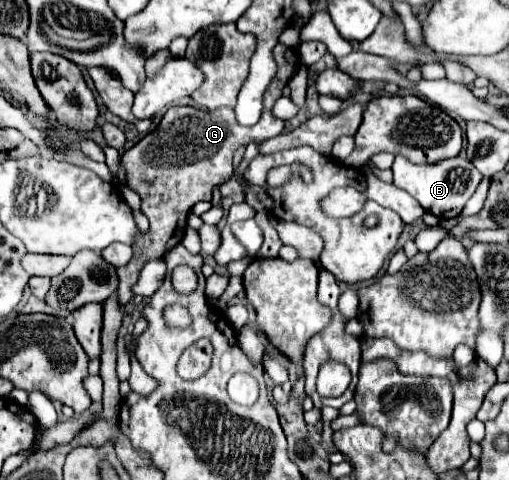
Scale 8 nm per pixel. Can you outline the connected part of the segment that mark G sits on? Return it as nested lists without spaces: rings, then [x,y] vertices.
[[[276,45],[274,61],[278,65],[278,71],[274,81],[266,87],[266,93],[262,97],[262,117],[256,125],[240,127],[232,107],[204,111],[192,105],[172,105],[158,123],[158,127],[122,155],[120,165],[126,171],[126,185],[140,195],[140,211],[150,221],[148,231],[136,235],[136,241],[132,245],[134,257],[130,259],[130,265],[118,267],[118,299],[122,305],[126,305],[134,297],[132,285],[136,283],[142,265],[150,259],[166,255],[180,243],[186,229],[186,217],[192,205],[198,201],[210,202],[212,189],[232,177],[234,151],[240,145],[262,143],[282,133],[284,121],[272,117],[272,107],[276,99],[282,95],[282,89],[288,83],[288,79],[298,69],[300,57],[294,49],[286,45]]]

